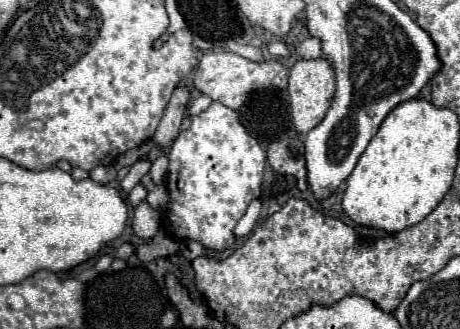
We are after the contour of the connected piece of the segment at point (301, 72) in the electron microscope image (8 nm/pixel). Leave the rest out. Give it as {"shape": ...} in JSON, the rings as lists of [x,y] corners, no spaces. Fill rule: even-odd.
{"shape":[[[325,57],[299,59],[289,73],[289,103],[291,103],[291,117],[295,123],[295,129],[299,133],[309,133],[313,127],[317,127],[317,123],[323,121],[333,95],[335,95],[333,65]]]}

